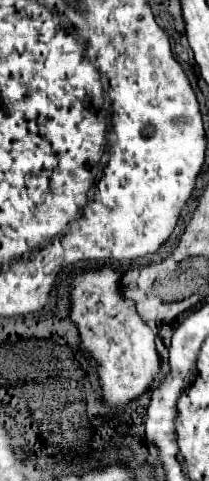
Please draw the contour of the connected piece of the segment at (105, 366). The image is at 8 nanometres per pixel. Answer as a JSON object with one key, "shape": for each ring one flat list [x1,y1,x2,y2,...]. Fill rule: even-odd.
{"shape":[[99,269,81,273,71,283,73,321,81,333,81,345,91,351,99,363,99,381,107,405,125,405,139,397,159,373,159,355,155,351,155,333,141,321,135,303,121,295,121,273]]}

